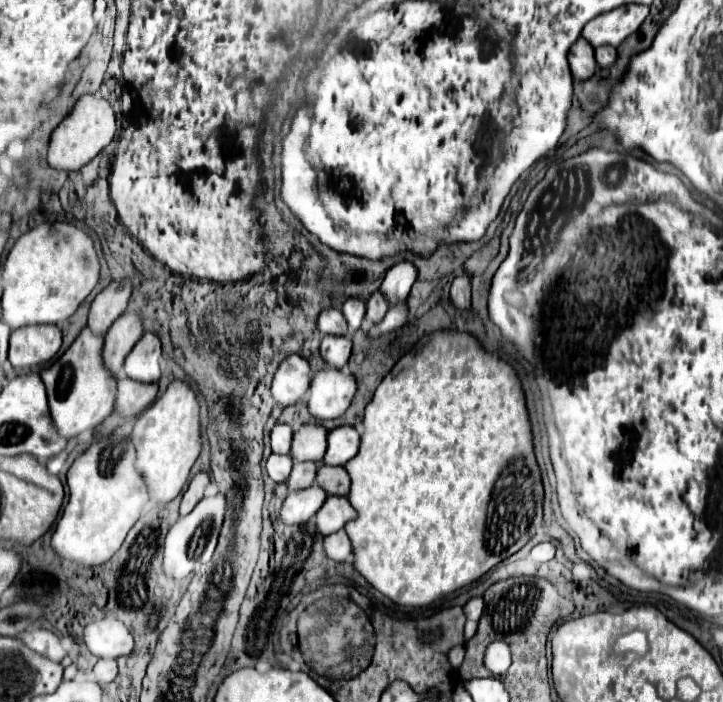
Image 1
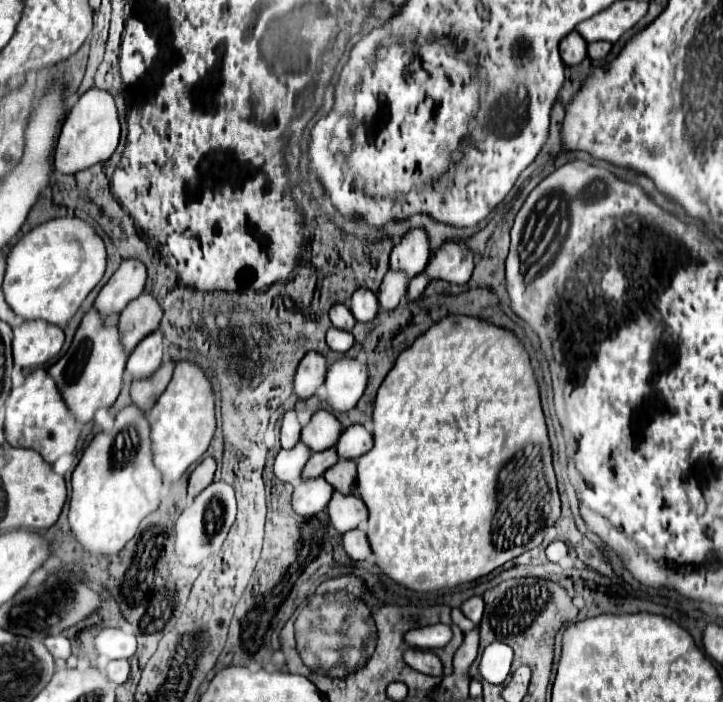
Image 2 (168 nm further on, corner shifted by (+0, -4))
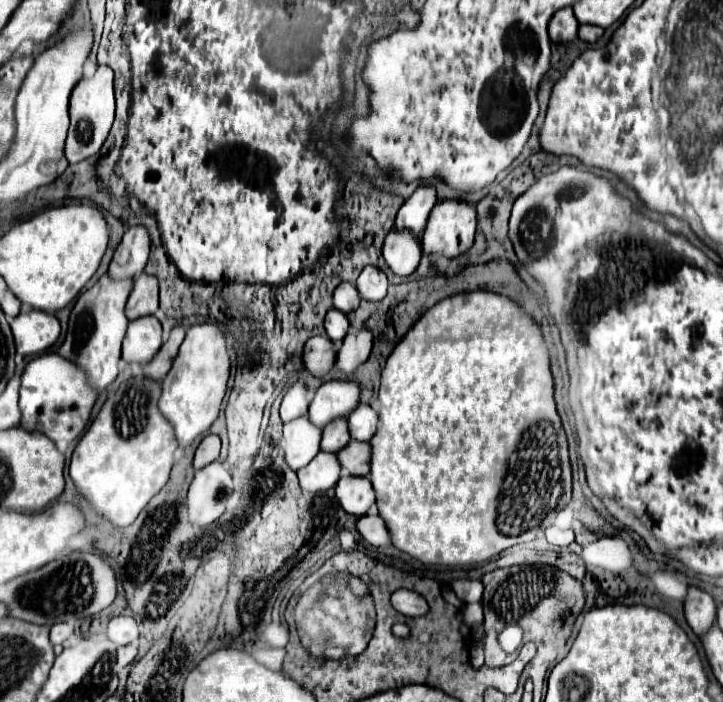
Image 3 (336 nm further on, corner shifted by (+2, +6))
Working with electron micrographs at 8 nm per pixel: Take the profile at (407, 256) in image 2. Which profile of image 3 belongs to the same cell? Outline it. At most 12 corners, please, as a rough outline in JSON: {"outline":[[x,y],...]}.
{"outline":[[420,186],[400,208],[394,228],[420,236],[436,190]]}

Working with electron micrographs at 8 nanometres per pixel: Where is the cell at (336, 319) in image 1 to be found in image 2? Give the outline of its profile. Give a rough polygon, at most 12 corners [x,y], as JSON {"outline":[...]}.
{"outline":[[346,304],[330,310],[332,326],[348,332],[356,324]]}

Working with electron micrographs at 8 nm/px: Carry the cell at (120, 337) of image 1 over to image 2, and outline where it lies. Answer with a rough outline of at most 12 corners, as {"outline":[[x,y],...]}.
{"outline":[[140,294],[120,312],[120,340],[132,352],[160,326],[162,308]]}

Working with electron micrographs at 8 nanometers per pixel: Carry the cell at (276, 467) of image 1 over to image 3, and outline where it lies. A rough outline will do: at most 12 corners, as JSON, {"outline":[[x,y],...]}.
{"outline":[[308,416],[284,424],[284,458],[304,468],[320,450]]}

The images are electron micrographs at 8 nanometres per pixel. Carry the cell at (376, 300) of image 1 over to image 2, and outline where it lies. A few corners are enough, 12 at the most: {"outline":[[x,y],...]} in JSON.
{"outline":[[388,270],[378,292],[380,310],[406,296],[406,274]]}

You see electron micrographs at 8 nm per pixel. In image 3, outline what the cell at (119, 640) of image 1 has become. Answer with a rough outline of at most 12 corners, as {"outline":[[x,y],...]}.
{"outline":[[130,616],[108,622],[106,636],[116,644],[138,640],[138,624]]}

